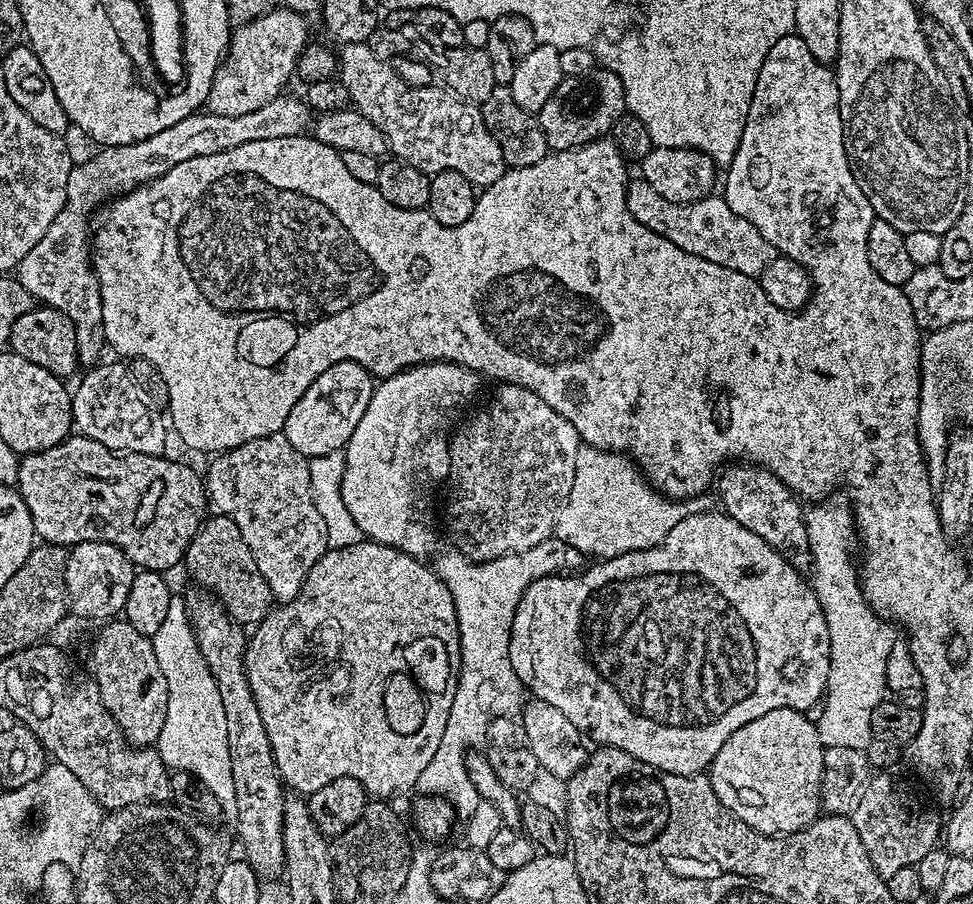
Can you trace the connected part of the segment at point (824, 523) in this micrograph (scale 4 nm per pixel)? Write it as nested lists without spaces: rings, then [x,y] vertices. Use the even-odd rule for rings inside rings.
[[[832,494],[827,498],[813,503],[812,508],[807,509],[806,512],[806,523],[808,526],[808,550],[810,553],[810,583],[816,590],[816,597],[818,602],[822,606],[824,611],[824,617],[826,618],[826,630],[830,630],[830,674],[828,675],[828,691],[822,700],[822,707],[819,709],[820,720],[815,721],[816,729],[818,730],[818,738],[822,741],[825,748],[830,746],[854,746],[855,748],[867,749],[868,743],[870,743],[872,738],[872,727],[870,726],[870,718],[874,714],[874,706],[878,706],[886,698],[886,693],[884,692],[889,688],[894,691],[894,694],[904,694],[900,692],[912,692],[914,690],[919,691],[923,684],[921,682],[921,674],[918,673],[917,666],[914,665],[913,656],[910,654],[909,646],[907,641],[900,640],[896,642],[896,632],[897,629],[893,627],[891,623],[887,620],[880,619],[875,612],[869,608],[866,598],[864,597],[864,591],[860,588],[860,577],[858,575],[858,564],[857,561],[852,561],[852,540],[854,544],[854,512],[850,507],[849,501],[845,499],[843,495]]]

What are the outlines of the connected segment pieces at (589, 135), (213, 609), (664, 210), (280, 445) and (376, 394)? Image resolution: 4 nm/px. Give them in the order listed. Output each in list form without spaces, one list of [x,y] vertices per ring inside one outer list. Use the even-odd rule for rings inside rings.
[[[598,66],[582,78],[561,80],[558,90],[550,94],[550,102],[542,106],[538,119],[542,134],[546,134],[549,149],[553,153],[565,152],[607,137],[614,122],[618,122],[618,118],[625,115],[627,107],[622,78],[618,78],[618,74],[614,74],[609,68]]]
[[[198,588],[193,589],[185,594],[184,601],[192,622],[192,632],[218,686],[222,710],[226,714],[226,746],[230,750],[230,774],[234,778],[236,799],[234,819],[240,831],[240,844],[244,847],[242,856],[257,873],[279,873],[284,868],[283,804],[286,788],[276,770],[274,750],[270,750],[270,738],[266,738],[266,726],[262,726],[258,702],[254,702],[254,694],[246,678],[244,656],[247,635],[215,596]]]
[[[636,178],[628,186],[628,209],[634,218],[638,218],[638,222],[642,222],[642,226],[646,226],[646,230],[654,230],[654,234],[674,242],[678,250],[686,250],[686,254],[706,258],[706,262],[714,262],[718,266],[738,270],[738,274],[759,277],[760,272],[766,270],[766,266],[772,261],[774,250],[770,242],[766,242],[766,238],[762,238],[762,234],[758,234],[758,230],[750,226],[750,222],[746,222],[746,218],[738,218],[738,214],[730,210],[723,195],[709,194],[702,200],[695,200],[693,204],[675,204],[670,202],[670,198],[662,198],[662,194],[658,194],[658,190],[650,186],[650,182]]]
[[[277,434],[247,440],[242,446],[213,455],[209,460],[212,461],[208,464],[208,476],[206,472],[206,487],[211,507],[231,518],[234,526],[242,530],[242,538],[250,546],[254,562],[258,562],[258,570],[262,570],[262,578],[266,578],[273,597],[280,602],[293,600],[298,590],[302,590],[306,574],[310,574],[318,558],[329,549],[326,522],[322,522],[322,514],[318,514],[312,497],[309,457],[298,454],[283,434]]]
[[[435,360],[432,364],[416,364],[393,376],[385,376],[373,387],[370,406],[366,406],[362,422],[358,422],[354,434],[350,434],[348,447],[343,449],[344,473],[340,487],[346,510],[350,510],[350,516],[358,522],[367,539],[394,546],[417,558],[433,555],[436,524],[438,528],[436,487],[447,481],[448,468],[452,465],[450,433],[457,423],[456,415],[475,398],[480,383],[482,377],[479,372],[461,364]]]

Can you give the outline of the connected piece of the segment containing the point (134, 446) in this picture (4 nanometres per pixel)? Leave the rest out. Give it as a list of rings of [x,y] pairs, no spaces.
[[[104,363],[89,367],[80,385],[72,392],[72,423],[79,435],[94,438],[94,442],[102,442],[102,446],[112,452],[161,455],[170,437],[161,409],[152,403],[146,390],[134,382],[131,367],[127,363]]]

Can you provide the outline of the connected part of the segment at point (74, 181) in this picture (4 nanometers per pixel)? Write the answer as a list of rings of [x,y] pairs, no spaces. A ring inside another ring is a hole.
[[[282,94],[274,98],[274,102],[266,102],[258,110],[250,110],[250,114],[214,114],[201,110],[195,116],[182,118],[182,122],[174,122],[167,130],[161,130],[150,138],[142,138],[142,142],[130,142],[126,146],[101,147],[100,152],[93,154],[89,160],[77,163],[70,170],[70,178],[66,186],[66,202],[64,209],[50,222],[50,230],[38,238],[34,250],[22,258],[18,269],[18,279],[35,301],[49,308],[65,312],[76,325],[76,351],[81,365],[92,366],[101,359],[100,351],[105,351],[104,323],[102,322],[102,294],[96,278],[96,269],[92,267],[90,255],[90,228],[88,232],[88,215],[95,208],[103,209],[113,198],[123,196],[125,192],[133,192],[141,184],[149,184],[162,174],[166,174],[178,162],[190,162],[190,158],[202,158],[206,154],[222,154],[234,150],[238,146],[246,146],[246,142],[266,142],[266,138],[290,138],[301,135],[310,124],[310,109],[303,99]]]

